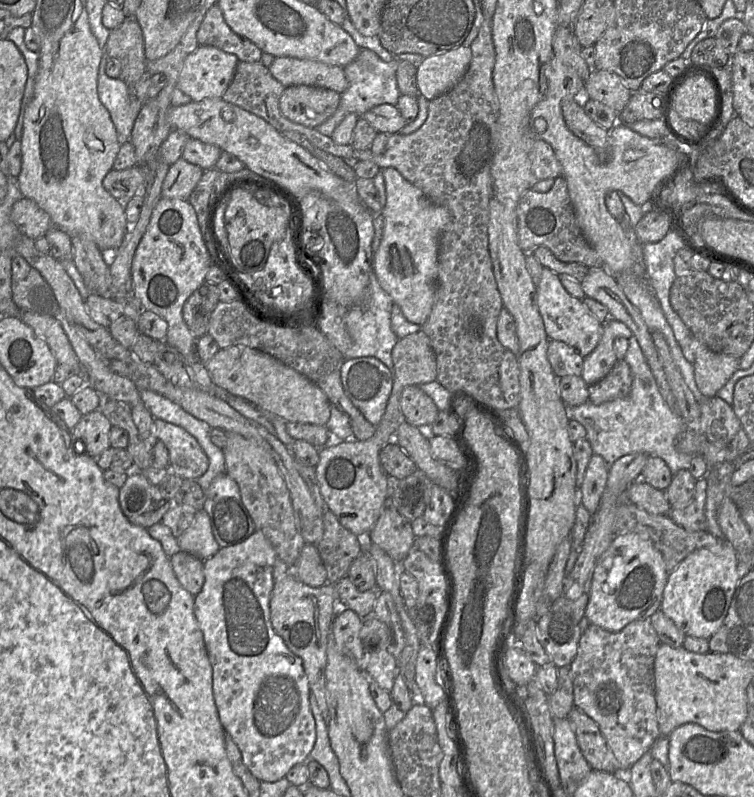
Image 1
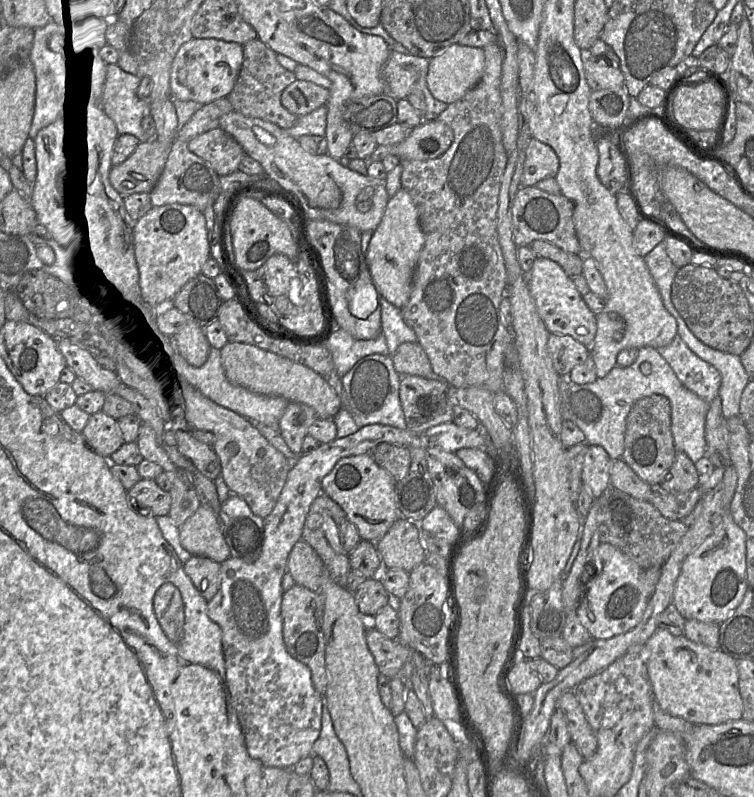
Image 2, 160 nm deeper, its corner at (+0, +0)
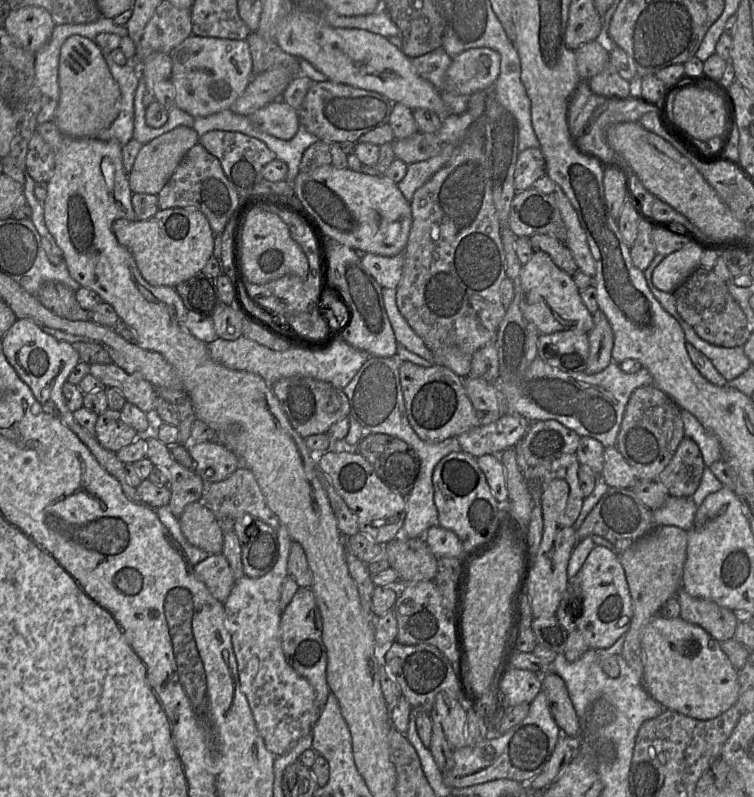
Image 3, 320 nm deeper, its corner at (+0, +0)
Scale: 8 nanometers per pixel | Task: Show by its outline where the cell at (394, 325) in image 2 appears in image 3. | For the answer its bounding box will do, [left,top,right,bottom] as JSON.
[382,288,434,361]

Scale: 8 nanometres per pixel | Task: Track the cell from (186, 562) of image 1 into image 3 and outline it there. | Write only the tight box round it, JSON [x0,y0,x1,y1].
[194,553,236,603]

